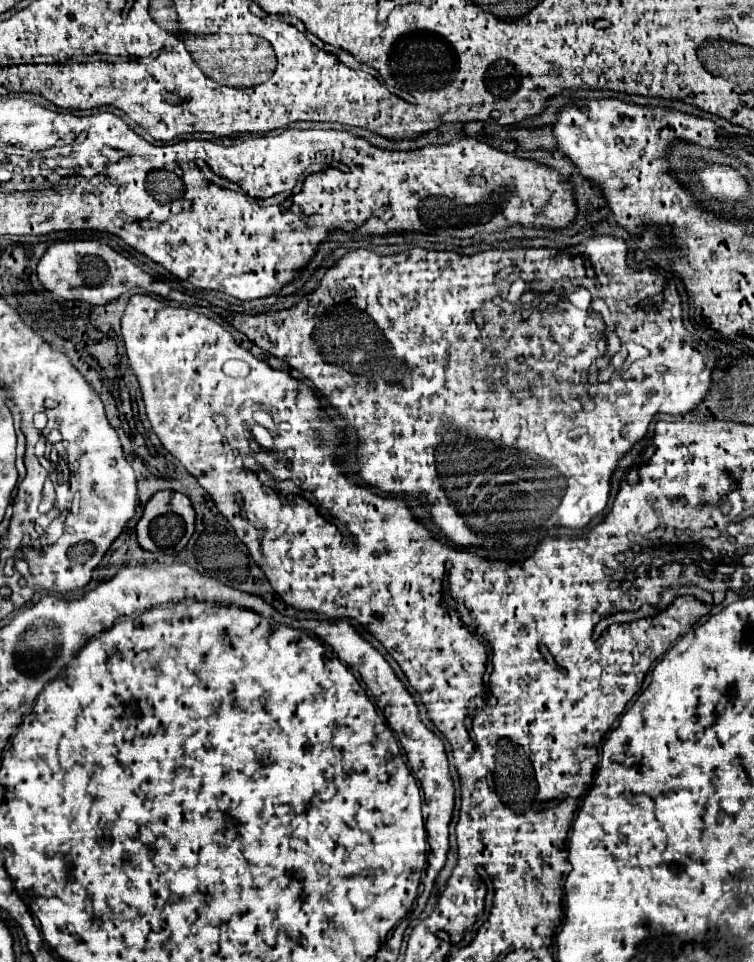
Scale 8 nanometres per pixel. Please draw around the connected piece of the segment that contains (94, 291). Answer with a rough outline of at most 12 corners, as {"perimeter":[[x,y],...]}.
{"perimeter":[[98,241],[48,247],[38,279],[104,305],[154,279]]}

